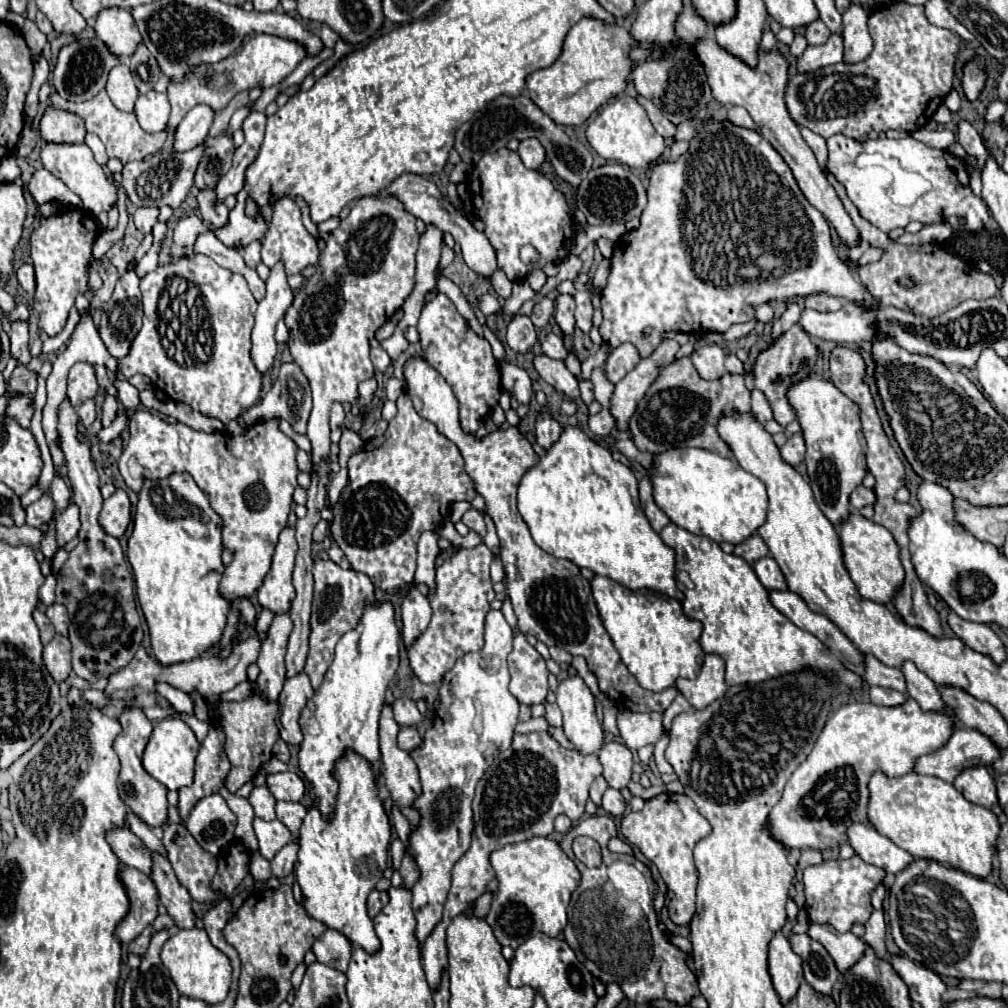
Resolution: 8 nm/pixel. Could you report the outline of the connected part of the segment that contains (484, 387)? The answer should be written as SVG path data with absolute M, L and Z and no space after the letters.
M443 292L423 306L417 330L421 336L423 358L447 380L459 400L459 422L463 432L475 434L481 420L485 420L491 408L497 406L501 394L501 372L499 362L491 352L491 344L469 328L467 320Z

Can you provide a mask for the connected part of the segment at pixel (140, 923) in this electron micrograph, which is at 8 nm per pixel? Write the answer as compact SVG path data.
M123 866L121 868L121 880L127 888L127 896L131 902L131 908L123 922L117 926L117 938L123 944L133 942L155 918L157 918L157 888L149 876L143 872L137 872L135 868Z

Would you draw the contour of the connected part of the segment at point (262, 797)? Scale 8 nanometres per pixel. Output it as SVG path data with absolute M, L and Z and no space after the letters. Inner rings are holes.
M263 786L253 788L251 796L249 796L249 802L255 810L255 816L259 816L263 820L275 820L277 818L275 816L275 802L277 800L273 798L273 794L267 788L263 788Z

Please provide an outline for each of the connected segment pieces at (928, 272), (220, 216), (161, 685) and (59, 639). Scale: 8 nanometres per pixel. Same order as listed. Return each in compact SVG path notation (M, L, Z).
M829 174L827 178L833 184L837 196L843 200L843 204L845 204L847 212L851 214L855 226L859 228L861 240L869 242L871 246L885 248L885 254L883 254L883 258L879 262L857 268L861 284L867 288L867 292L879 304L889 304L889 306L895 306L899 310L913 312L917 316L935 318L935 316L945 314L951 308L955 308L957 304L961 304L967 298L985 300L985 298L991 298L991 296L997 294L997 284L993 282L993 278L989 274L973 270L961 258L955 258L949 252L941 252L939 246L935 246L935 244L903 246L903 244L891 242L887 238L887 234L883 234L879 228L875 228L871 222L867 222L865 218L859 216L857 208L853 206L853 202L843 192L843 184L837 182L837 178L833 174Z
M201 190L199 196L197 196L197 202L199 202L199 210L201 210L201 216L203 216L205 222L209 222L215 228L227 226L229 210L227 210L225 204L215 202L213 190Z
M157 682L157 684L155 684L155 690L157 690L161 696L165 696L165 698L173 704L173 708L175 708L177 712L193 714L193 700L191 700L185 692L181 692L181 690L173 688L171 684L165 684L165 682Z
M55 634L43 648L43 662L55 682L65 682L71 672L71 642L65 636Z

